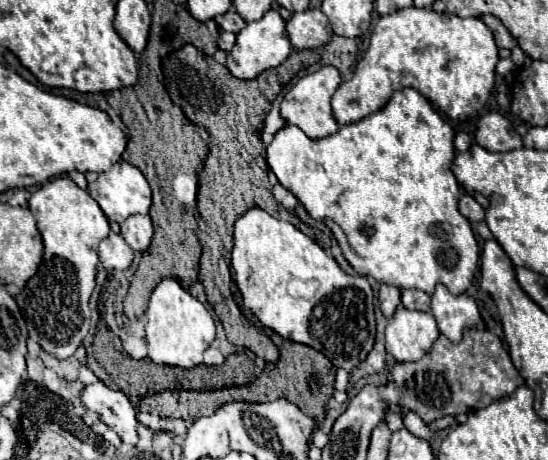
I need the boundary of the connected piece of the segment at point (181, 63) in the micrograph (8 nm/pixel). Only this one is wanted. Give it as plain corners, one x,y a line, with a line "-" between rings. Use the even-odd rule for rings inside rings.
184,45
182,49
170,53
162,61
164,85
170,93
170,99
184,111
184,115
190,121
194,121
200,127
206,127
206,131
210,133
210,153
202,173
198,175
197,209
200,211
200,216
197,236
202,246
199,278
204,285
207,300
220,300
212,307
226,329
226,337
230,339
230,343
238,347
246,347
252,353
256,353
260,359
270,363
278,361
276,345
266,337
264,332
246,321
246,317
242,315
239,308
236,309
232,299
230,299
232,303
230,307
226,298
233,298
230,290
233,282
230,260
234,245
234,225
238,217
242,217
248,209
260,207
276,219
288,219
302,233
316,239
316,229
304,225
296,215
286,217
278,213
278,203
272,195
272,185
268,178
269,167
263,154
261,133
264,119
272,107
272,101
298,73
298,69
318,61
318,53
292,51
292,55
286,61
274,69
266,69
252,81
236,79
234,75
230,75
230,71
226,71
224,65
216,63
212,57
204,55
194,45

